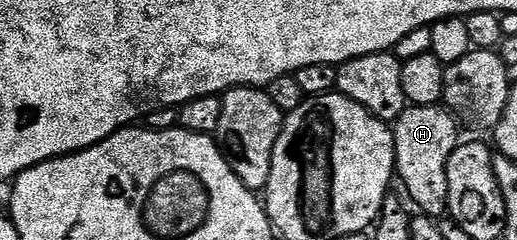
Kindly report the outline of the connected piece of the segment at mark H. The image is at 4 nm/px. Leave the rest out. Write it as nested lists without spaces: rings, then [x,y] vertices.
[[[441,105],[412,106],[393,123],[394,131],[394,168],[397,181],[402,181],[406,194],[419,206],[423,215],[435,220],[447,213],[448,172],[446,165],[452,152],[460,144],[459,123],[449,109]]]

